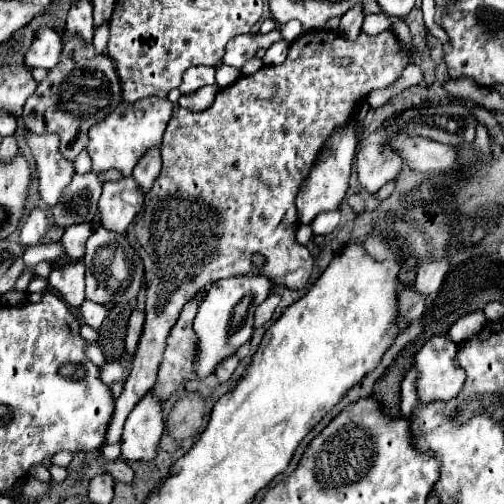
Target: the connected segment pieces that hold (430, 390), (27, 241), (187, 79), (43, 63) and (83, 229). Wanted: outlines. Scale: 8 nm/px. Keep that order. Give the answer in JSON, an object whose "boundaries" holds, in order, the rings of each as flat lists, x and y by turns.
{"boundaries":[[[437,335,433,339,429,339,417,353,415,353,415,363,413,363,415,371,417,371,417,395,421,403,431,403,431,401,449,401,453,399,463,383,465,383,465,371,461,369,461,365,457,363,457,345,443,335]],[[33,207,31,213,23,217,23,227,21,227,21,243,23,245,37,245,39,239,47,231,47,217,45,211,39,207]],[[191,67,183,73,183,83,179,87,179,91,185,93,193,93,205,85,213,85,215,83,215,67]],[[39,27,35,39,31,41,29,49,23,55,27,67,45,67,51,69,57,65,61,55,61,37,55,29]],[[79,223,79,225,67,227,61,237,61,245,65,249,65,255,73,261,81,259,81,255,85,253,85,243,91,233,93,233,93,229,89,223]]]}

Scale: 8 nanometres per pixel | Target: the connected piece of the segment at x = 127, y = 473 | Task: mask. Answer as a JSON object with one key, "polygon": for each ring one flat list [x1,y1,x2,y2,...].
{"polygon":[[123,459,105,463,105,471,111,473,111,475,115,475,117,481,125,481,125,483,129,483,129,481,133,479,133,469,131,469]]}

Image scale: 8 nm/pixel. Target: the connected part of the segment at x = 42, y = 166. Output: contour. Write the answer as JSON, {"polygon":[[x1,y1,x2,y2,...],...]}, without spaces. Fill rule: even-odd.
{"polygon":[[25,129,25,137,27,137,27,145,33,153,33,159,37,163,39,193,41,193,43,201,49,207,53,207,75,173,73,163,61,155,57,135,49,135,49,133,33,135,31,131]]}

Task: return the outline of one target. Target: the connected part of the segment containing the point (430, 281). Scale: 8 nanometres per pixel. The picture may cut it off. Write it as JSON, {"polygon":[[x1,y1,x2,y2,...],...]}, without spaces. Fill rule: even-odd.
{"polygon":[[433,259,425,265,421,265,421,269,417,271,415,289,423,295,433,297,439,291,447,271,449,271,449,261,447,259]]}

